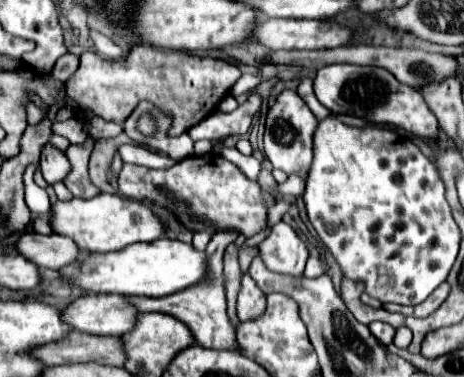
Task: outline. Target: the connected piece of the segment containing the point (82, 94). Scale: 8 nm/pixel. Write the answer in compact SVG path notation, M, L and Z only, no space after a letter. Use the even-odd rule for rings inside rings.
M137 45L123 61L98 61L97 56L83 53L77 73L65 83L65 89L81 109L91 109L105 121L119 125L125 123L139 101L151 101L171 117L169 137L177 137L215 113L219 101L239 77L241 71L225 59L191 57L179 51L157 51L147 45Z

